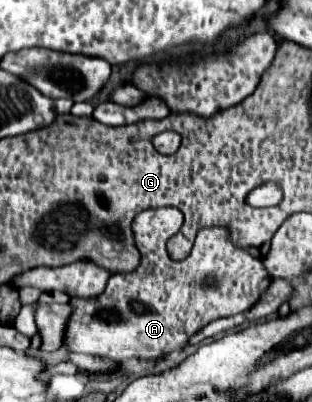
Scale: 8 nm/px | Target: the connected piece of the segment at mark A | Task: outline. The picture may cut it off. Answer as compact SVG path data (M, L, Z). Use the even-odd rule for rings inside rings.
M173 207L147 209L133 219L133 237L141 253L141 263L131 273L111 275L101 295L89 297L89 299L75 297L69 301L73 307L73 313L69 315L67 329L63 335L63 347L67 351L109 357L117 363L131 357L153 361L167 353L183 349L189 337L197 333L201 327L205 327L207 323L219 317L231 317L231 315L243 313L253 303L257 303L257 297L267 289L267 285L271 283L271 277L269 273L265 273L261 259L255 259L243 249L231 245L225 229L215 229L215 227L201 229L191 253L185 259L173 261L169 257L165 243L179 231L183 222L183 214Z

